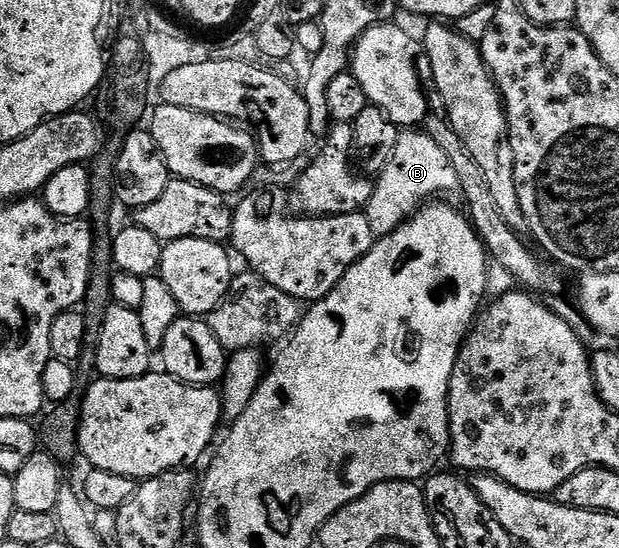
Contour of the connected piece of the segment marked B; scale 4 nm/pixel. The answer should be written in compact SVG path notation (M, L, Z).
M422 128L403 129L388 157L390 163L387 164L382 179L377 179L372 200L364 211L376 236L396 232L431 200L459 189L456 171L449 156Z

